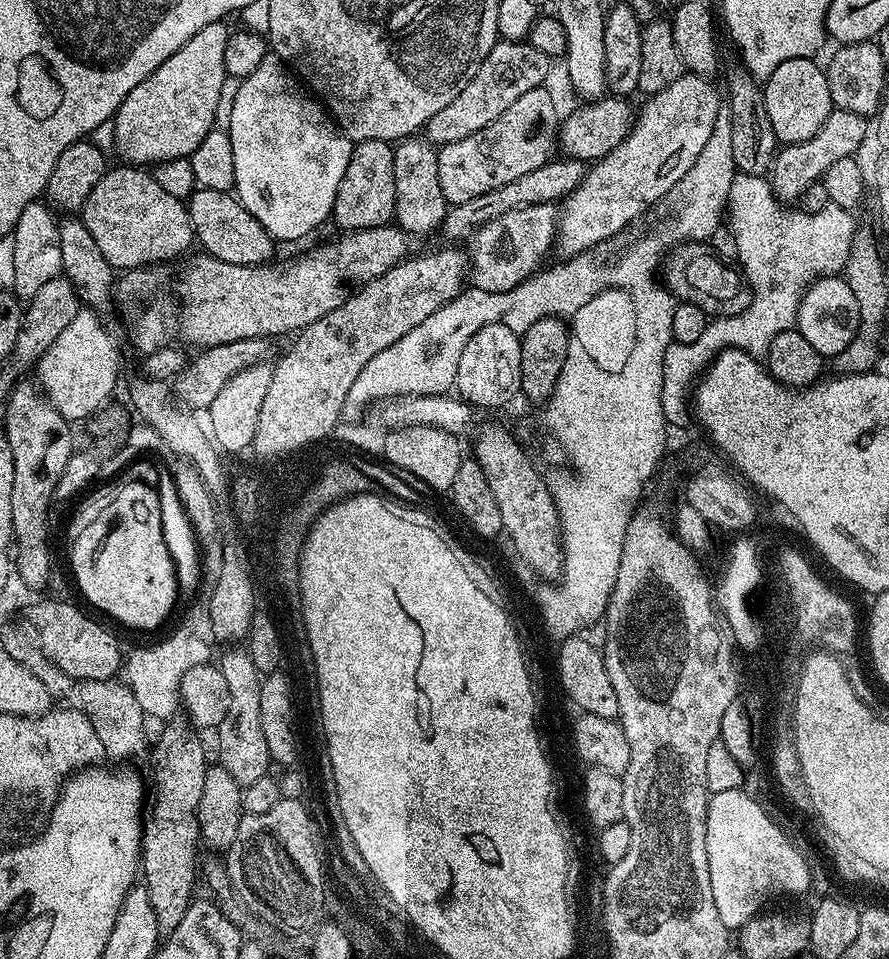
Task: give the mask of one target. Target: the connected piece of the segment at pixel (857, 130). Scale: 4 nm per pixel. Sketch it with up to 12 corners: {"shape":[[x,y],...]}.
{"shape":[[824,124],[786,144],[771,164],[772,193],[799,201],[838,162],[856,156],[870,124]]}

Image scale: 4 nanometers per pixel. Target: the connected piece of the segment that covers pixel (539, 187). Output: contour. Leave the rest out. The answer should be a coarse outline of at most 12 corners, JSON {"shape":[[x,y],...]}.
{"shape":[[553,158],[490,194],[451,205],[443,235],[460,242],[515,208],[556,204],[585,161]]}

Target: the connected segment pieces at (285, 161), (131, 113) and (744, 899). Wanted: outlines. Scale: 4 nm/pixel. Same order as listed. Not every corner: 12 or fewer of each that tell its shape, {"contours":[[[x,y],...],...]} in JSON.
{"contours":[[[279,56],[241,79],[234,195],[273,241],[331,217],[354,144]],[[224,22],[202,26],[114,117],[129,165],[191,156],[216,123]],[[711,793],[718,918],[743,928],[808,872],[761,801]]]}

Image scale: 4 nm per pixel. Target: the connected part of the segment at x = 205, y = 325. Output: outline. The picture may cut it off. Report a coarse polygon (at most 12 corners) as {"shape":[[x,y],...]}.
{"shape":[[398,226],[289,264],[199,254],[178,332],[203,350],[295,334],[409,259]]}

